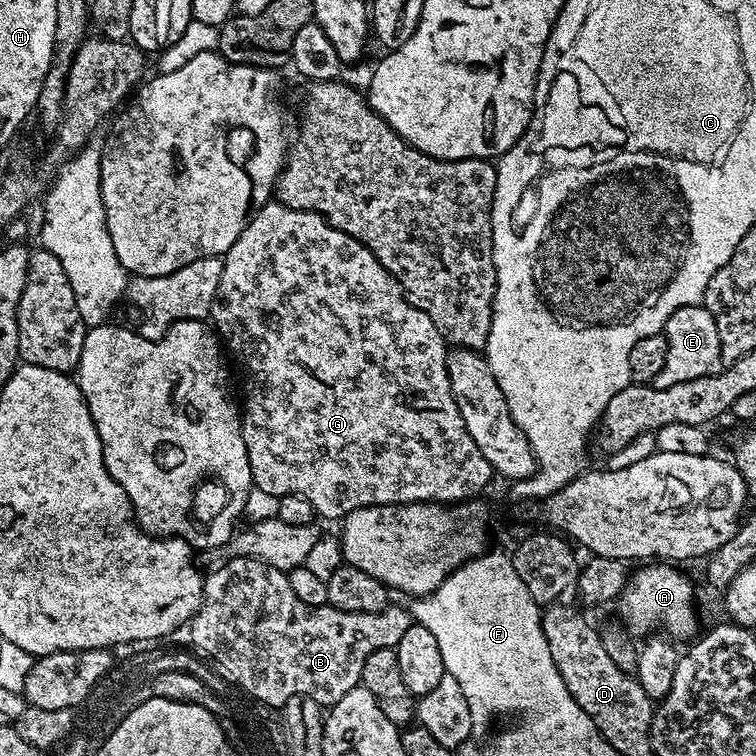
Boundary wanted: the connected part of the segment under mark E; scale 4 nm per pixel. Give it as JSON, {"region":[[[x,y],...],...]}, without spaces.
{"region":[[[698,303],[674,310],[674,314],[670,314],[670,318],[664,324],[662,335],[666,338],[668,349],[666,366],[662,366],[662,371],[658,373],[654,382],[656,387],[669,388],[679,384],[688,386],[698,378],[718,375],[722,371],[716,314],[711,307]]]}

